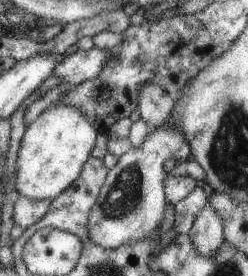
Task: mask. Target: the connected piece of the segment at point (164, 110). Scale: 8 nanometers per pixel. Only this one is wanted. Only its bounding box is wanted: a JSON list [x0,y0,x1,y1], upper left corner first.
[136,84,175,131]

